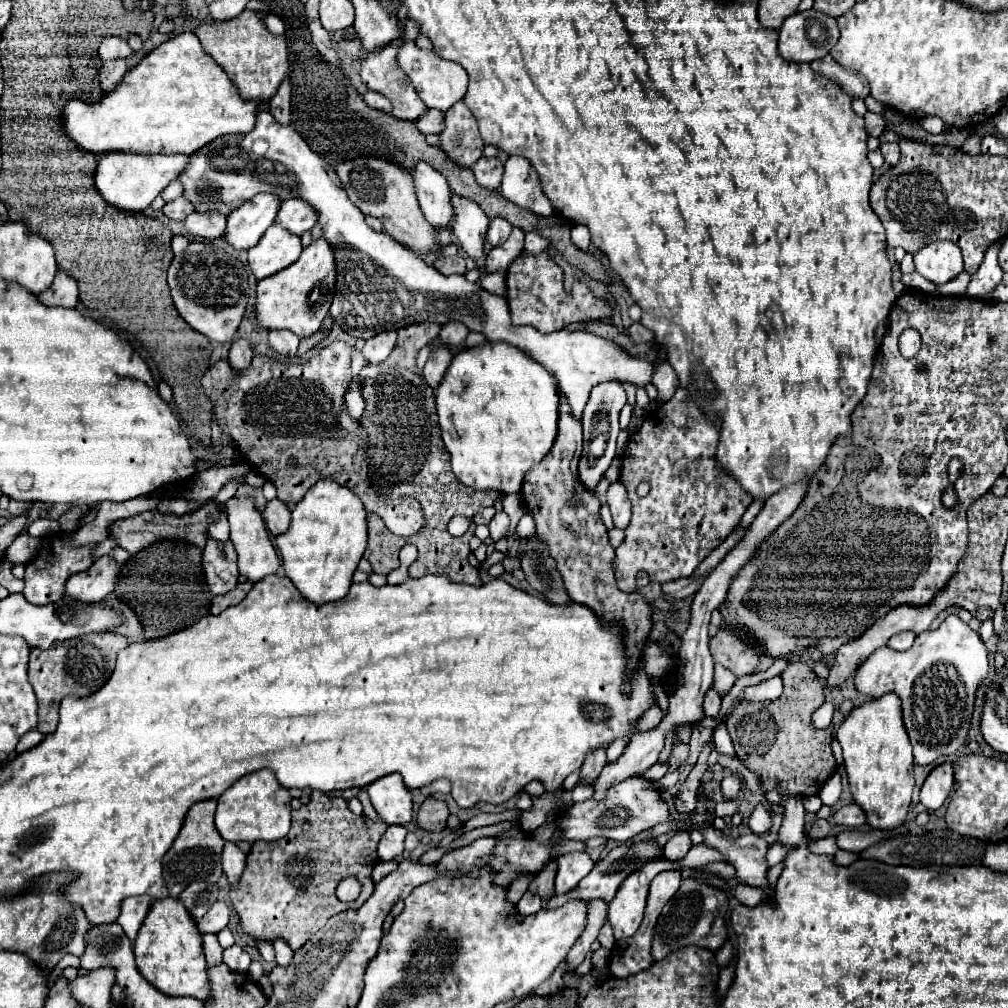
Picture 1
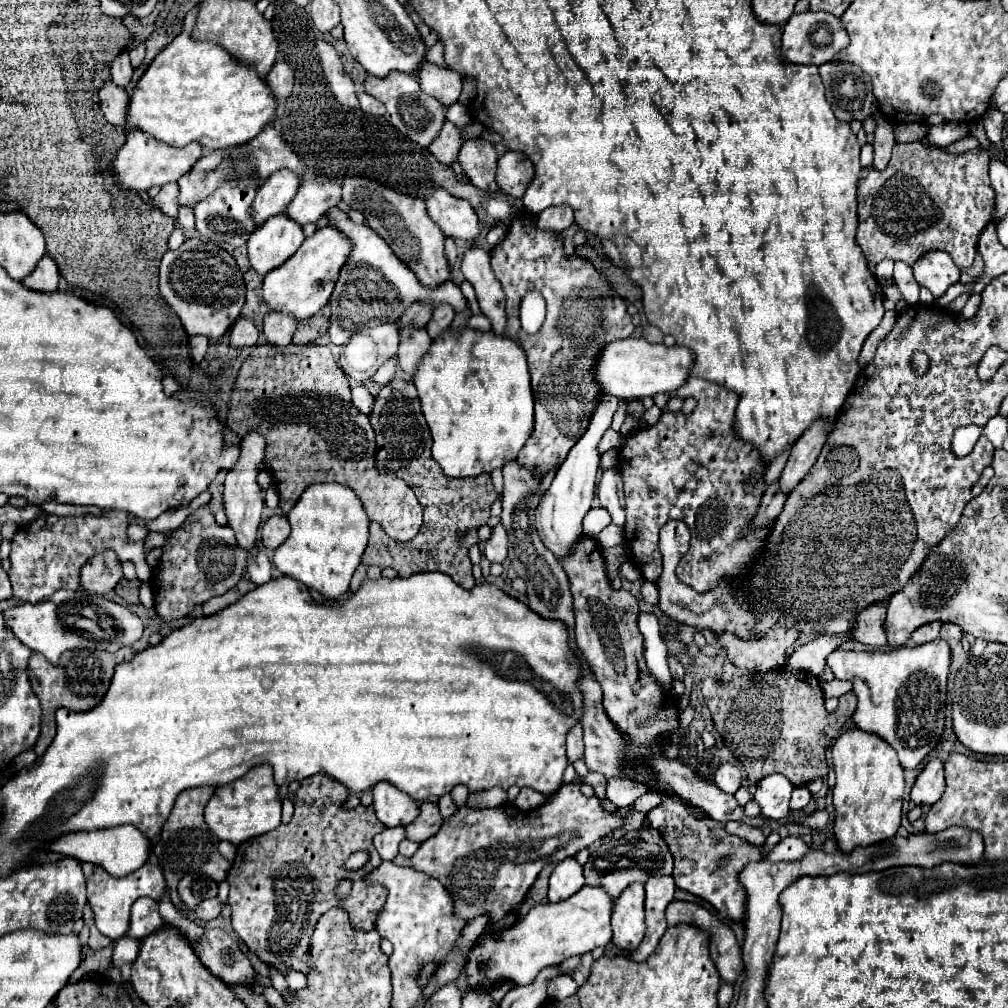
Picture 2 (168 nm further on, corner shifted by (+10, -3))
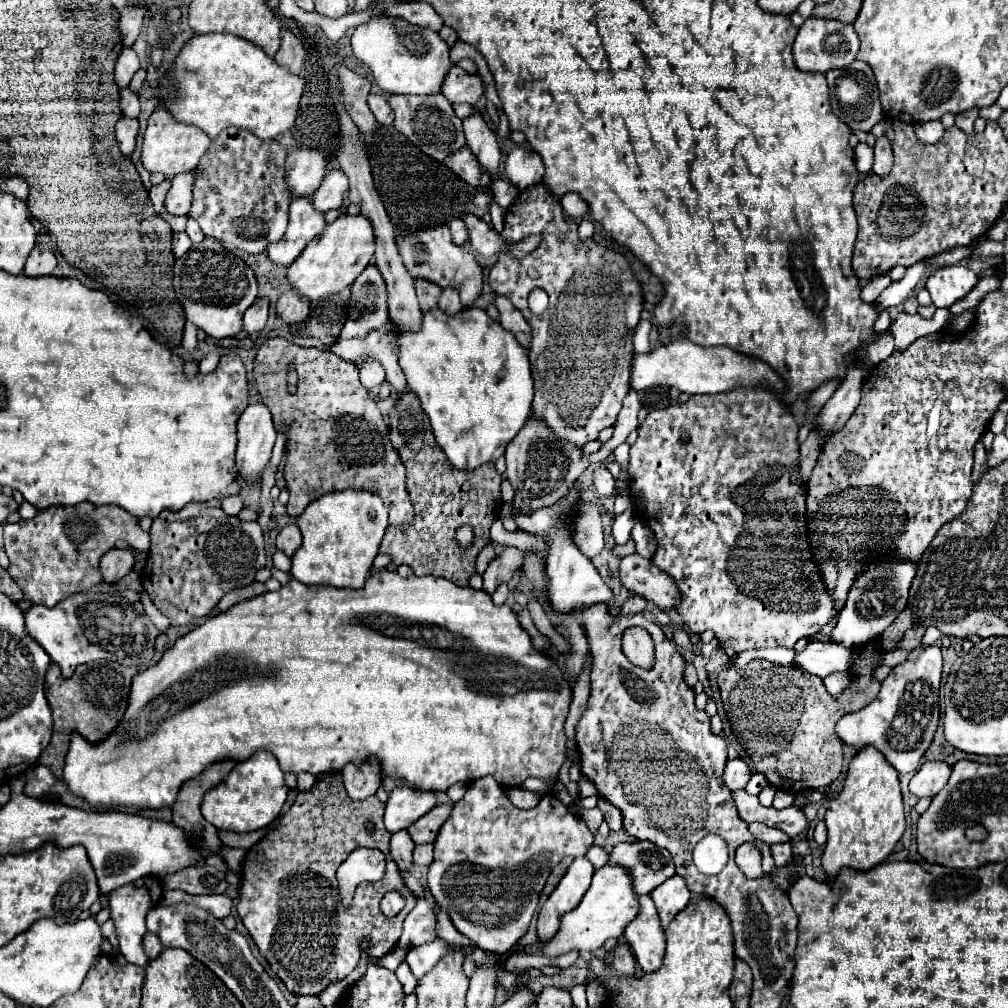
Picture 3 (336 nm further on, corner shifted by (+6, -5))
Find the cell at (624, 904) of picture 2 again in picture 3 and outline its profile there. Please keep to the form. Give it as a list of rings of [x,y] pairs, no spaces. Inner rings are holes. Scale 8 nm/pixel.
[[[648,895],[638,897],[640,913],[626,925],[624,939],[630,945],[638,965],[650,973],[662,965],[664,957],[664,931],[654,907],[654,901]]]

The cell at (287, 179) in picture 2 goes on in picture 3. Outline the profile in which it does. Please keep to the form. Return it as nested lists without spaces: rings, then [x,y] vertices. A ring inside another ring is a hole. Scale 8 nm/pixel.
[[[294,149],[286,157],[286,185],[296,197],[312,197],[326,173],[326,153],[320,149]]]

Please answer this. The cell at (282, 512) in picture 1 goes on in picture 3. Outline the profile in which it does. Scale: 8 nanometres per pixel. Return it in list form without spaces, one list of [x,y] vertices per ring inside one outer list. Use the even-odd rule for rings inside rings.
[[[294,523],[282,527],[276,535],[276,549],[280,549],[288,557],[292,557],[292,553],[300,547],[300,543],[302,543],[302,535],[300,535],[298,525]]]

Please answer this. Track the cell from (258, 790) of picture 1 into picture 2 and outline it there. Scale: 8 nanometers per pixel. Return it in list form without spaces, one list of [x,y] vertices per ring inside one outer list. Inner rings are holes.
[[[262,763],[260,769],[252,769],[248,775],[218,787],[204,809],[204,819],[218,839],[240,845],[280,825],[280,813],[282,799],[278,793],[278,785],[274,781],[274,771],[268,763]]]

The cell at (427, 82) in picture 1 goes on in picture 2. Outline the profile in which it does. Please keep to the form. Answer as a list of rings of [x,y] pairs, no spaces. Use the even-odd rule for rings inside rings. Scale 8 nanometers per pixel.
[[[424,61],[424,67],[420,67],[420,71],[416,73],[416,79],[424,93],[436,97],[446,107],[456,103],[460,97],[462,75],[452,69],[444,69],[430,61]]]

